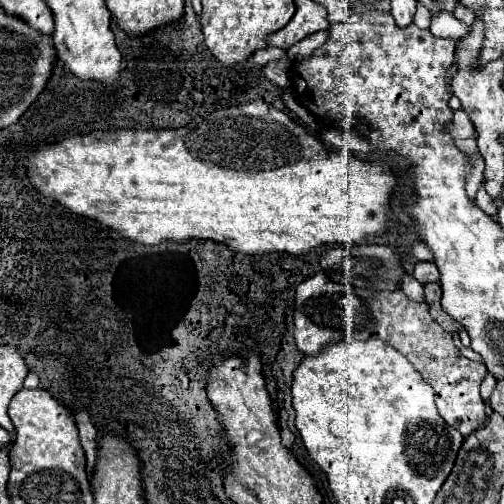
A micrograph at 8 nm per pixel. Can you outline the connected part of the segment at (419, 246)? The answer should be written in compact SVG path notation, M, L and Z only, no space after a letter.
M415 243L413 249L411 249L411 253L413 253L413 257L417 261L433 261L433 253L429 251L429 247L425 243Z

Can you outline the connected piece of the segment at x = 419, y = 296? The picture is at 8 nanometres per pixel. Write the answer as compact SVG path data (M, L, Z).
M405 275L405 281L403 281L403 293L407 293L407 297L411 301L423 301L425 295L423 295L423 285L419 281L415 281L411 275Z

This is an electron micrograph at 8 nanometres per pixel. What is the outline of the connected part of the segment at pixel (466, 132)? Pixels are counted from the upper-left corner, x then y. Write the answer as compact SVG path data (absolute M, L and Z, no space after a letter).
M463 109L455 111L449 127L447 127L449 135L453 135L453 139L469 139L469 137L475 137L475 127L473 123L469 121L467 113Z

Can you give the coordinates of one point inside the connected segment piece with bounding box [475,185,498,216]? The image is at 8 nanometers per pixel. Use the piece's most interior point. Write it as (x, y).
(483, 200)

